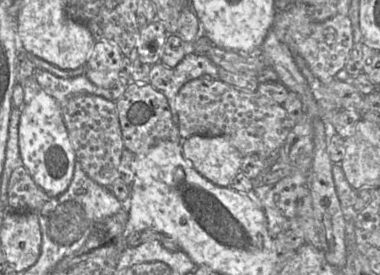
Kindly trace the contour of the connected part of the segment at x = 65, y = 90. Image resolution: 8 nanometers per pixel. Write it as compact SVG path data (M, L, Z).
M36 69L34 72L34 77L37 79L41 89L56 99L56 101L62 108L62 116L63 116L63 106L65 105L67 99L74 94L90 93L110 100L112 98L111 91L109 88L103 88L93 84L87 78L87 76L85 76L85 74L71 78L62 78L44 69Z

